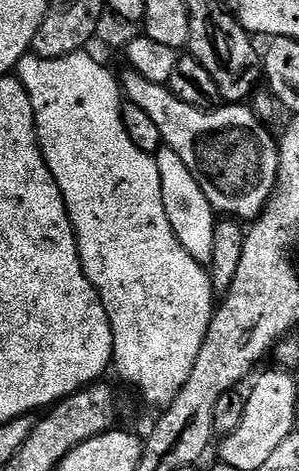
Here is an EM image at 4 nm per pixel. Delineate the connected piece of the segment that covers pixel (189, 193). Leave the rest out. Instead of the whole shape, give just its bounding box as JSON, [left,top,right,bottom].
[155,148,218,264]

